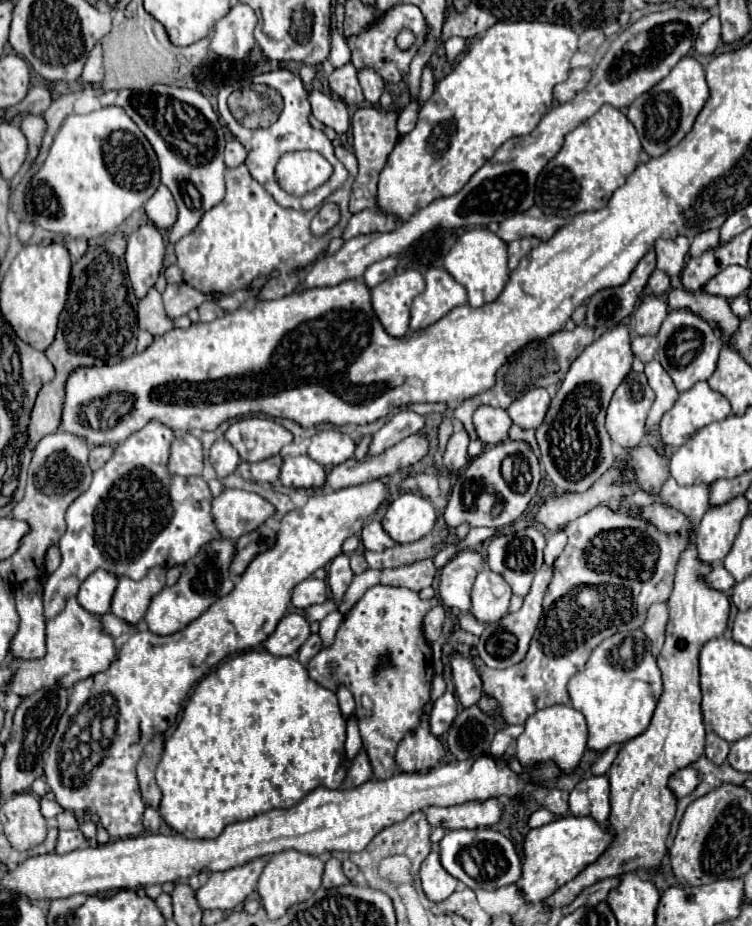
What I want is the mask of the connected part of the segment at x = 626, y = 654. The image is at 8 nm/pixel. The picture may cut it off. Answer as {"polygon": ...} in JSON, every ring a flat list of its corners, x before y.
{"polygon":[[636,629,616,633,602,641,588,657,584,671,570,679,568,693,574,709,586,717,588,749,602,753,616,743,628,743,636,735,642,735,648,729,662,695,660,669,652,657,650,639]]}

